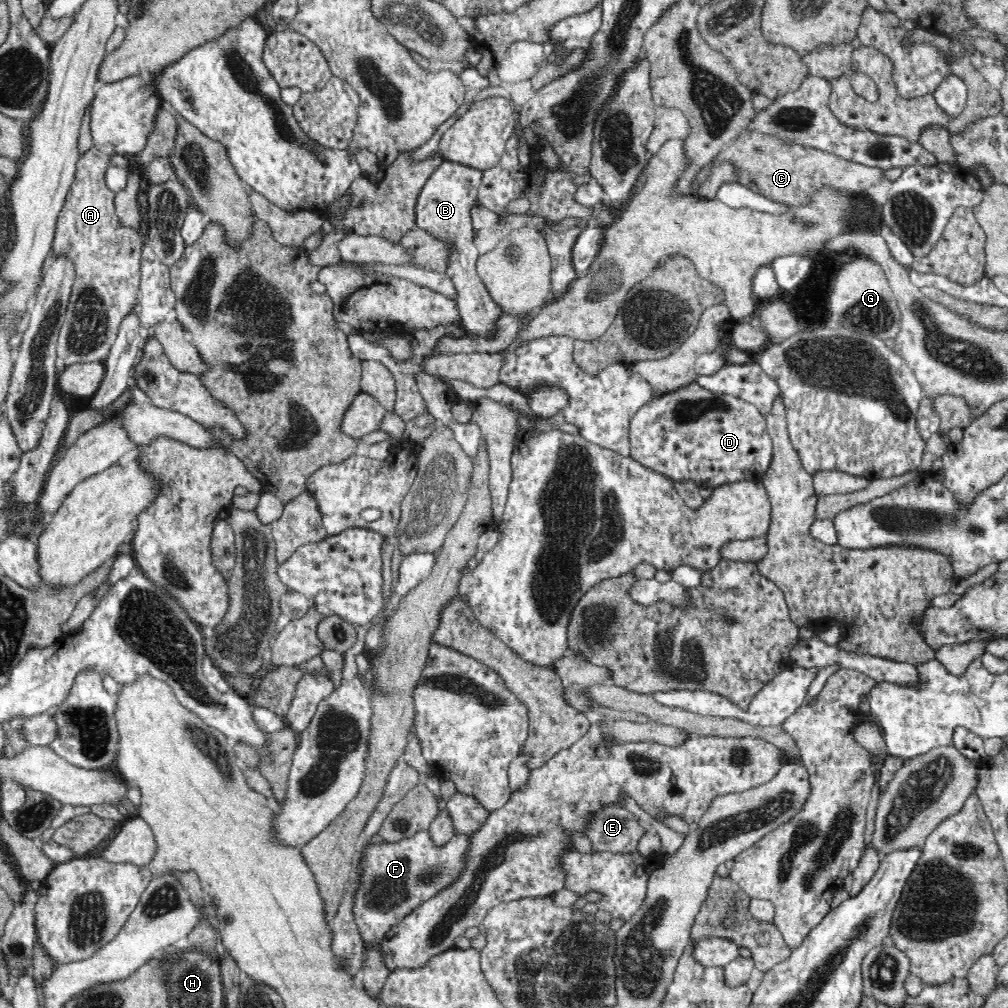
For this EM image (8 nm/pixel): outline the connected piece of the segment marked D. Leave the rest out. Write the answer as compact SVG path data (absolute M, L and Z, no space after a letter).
M692 383L677 388L672 392L656 396L647 405L638 409L638 412L632 416L630 426L628 428L628 442L630 446L630 455L636 462L642 464L646 468L656 471L671 478L672 480L691 480L696 483L699 488L720 488L722 484L728 484L736 480L755 480L761 482L761 477L768 470L769 461L772 460L772 439L767 431L766 417L753 404L746 402L738 397L722 394L721 392L712 392L698 383Z

